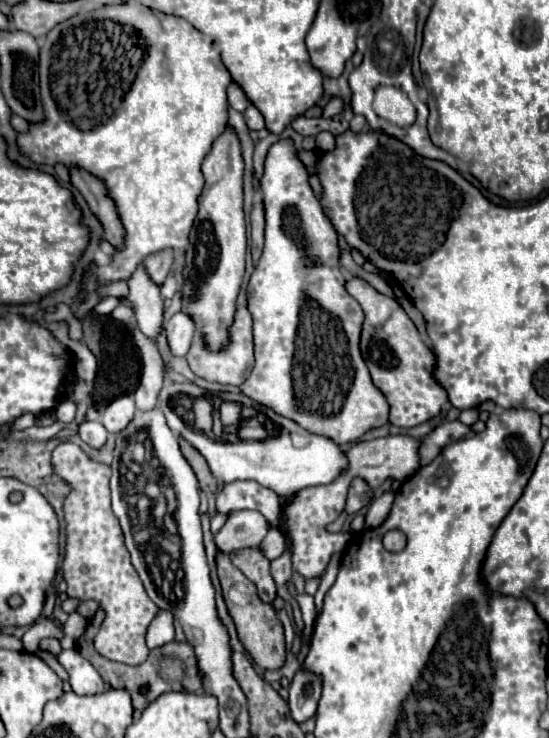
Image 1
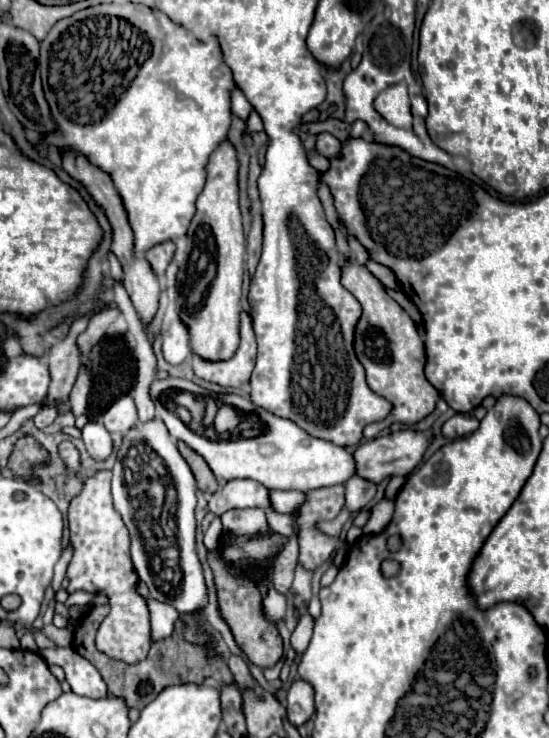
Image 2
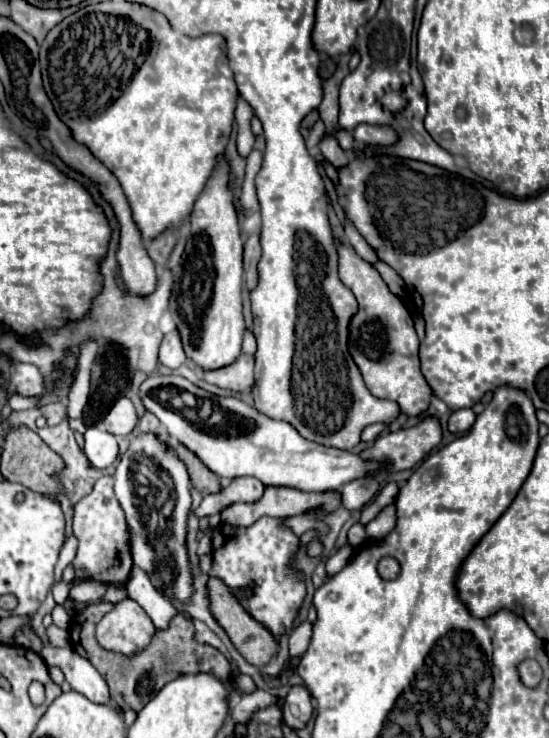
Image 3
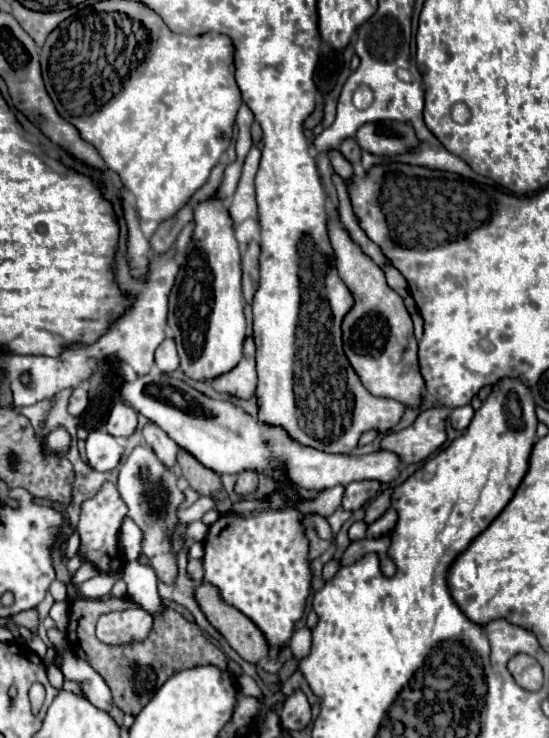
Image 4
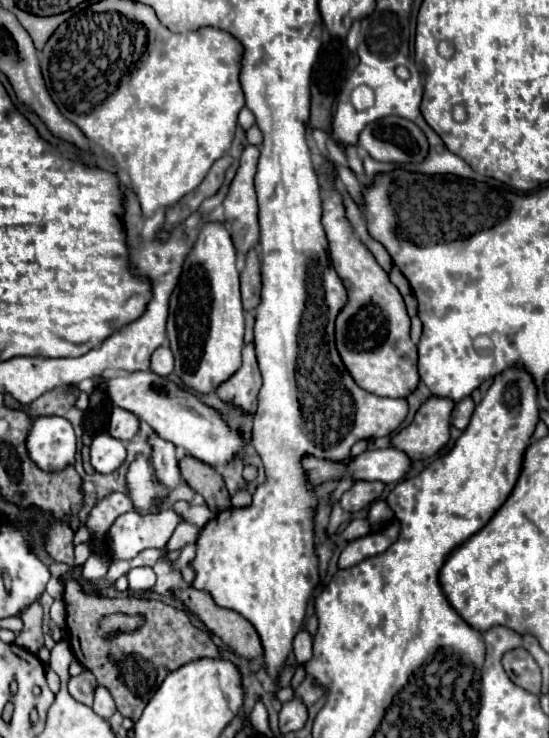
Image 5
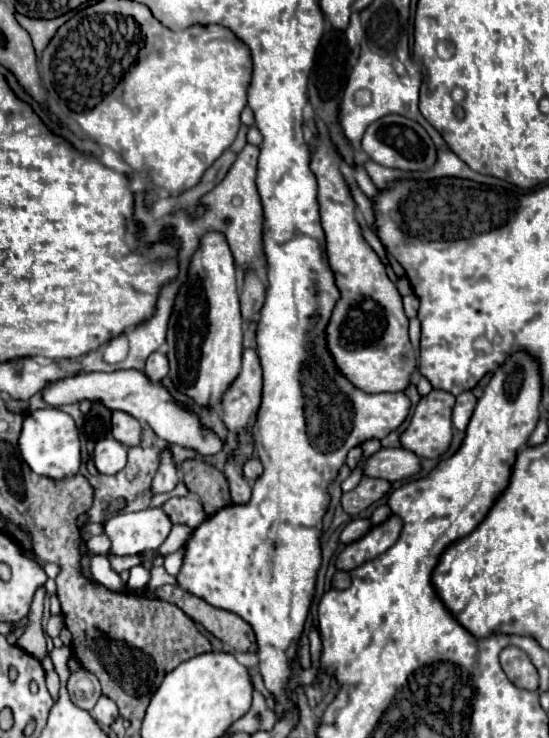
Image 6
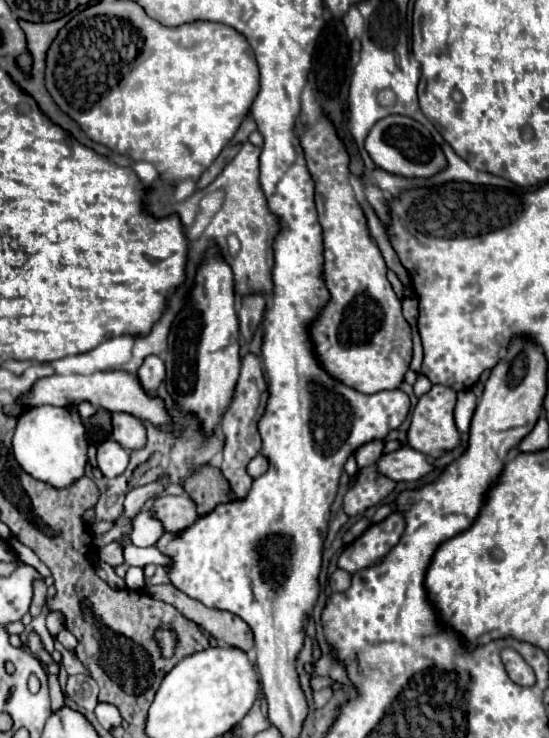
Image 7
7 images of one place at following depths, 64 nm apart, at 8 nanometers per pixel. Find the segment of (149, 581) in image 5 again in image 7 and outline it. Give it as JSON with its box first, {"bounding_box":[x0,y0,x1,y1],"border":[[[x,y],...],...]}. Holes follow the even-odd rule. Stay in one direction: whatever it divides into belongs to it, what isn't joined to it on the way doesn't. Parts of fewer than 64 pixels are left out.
{"bounding_box":[124,568,146,588],"border":[[[128,568],[124,580],[126,580],[128,588],[144,588],[146,586],[146,578],[144,578],[142,568]]]}

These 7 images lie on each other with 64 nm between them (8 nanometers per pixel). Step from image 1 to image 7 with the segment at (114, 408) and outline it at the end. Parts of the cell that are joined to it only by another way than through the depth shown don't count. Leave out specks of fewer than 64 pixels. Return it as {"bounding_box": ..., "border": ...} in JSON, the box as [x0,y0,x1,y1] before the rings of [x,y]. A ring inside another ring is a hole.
{"bounding_box":[112,412,146,450],"border":[[[126,412],[112,414],[112,438],[126,450],[136,450],[146,444],[146,430],[138,418]]]}

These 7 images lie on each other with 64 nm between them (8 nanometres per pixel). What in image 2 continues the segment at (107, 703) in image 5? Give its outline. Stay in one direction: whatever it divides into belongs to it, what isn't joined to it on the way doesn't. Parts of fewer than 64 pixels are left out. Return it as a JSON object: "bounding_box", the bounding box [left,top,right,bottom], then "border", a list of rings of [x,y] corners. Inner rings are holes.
{"bounding_box":[40,648,108,698],"border":[[[48,648],[40,650],[40,656],[48,664],[58,664],[64,668],[72,692],[88,698],[104,698],[108,694],[100,672],[74,648]]]}

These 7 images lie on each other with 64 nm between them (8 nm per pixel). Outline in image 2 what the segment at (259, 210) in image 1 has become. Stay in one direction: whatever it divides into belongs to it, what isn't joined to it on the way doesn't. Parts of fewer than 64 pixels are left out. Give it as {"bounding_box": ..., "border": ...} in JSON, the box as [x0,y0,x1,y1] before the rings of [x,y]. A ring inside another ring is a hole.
{"bounding_box":[248,214,262,276],"border":[[[256,214],[254,220],[252,220],[252,228],[248,232],[248,270],[250,270],[250,276],[254,274],[256,270],[256,264],[260,260],[260,248],[262,248],[262,216]]]}

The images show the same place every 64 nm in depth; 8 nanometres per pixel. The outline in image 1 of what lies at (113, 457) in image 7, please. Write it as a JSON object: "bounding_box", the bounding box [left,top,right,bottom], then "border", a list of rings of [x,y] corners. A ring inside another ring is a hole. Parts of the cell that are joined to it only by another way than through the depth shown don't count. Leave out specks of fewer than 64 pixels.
{"bounding_box":[78,422,108,448],"border":[[[84,422],[84,424],[80,424],[80,428],[78,428],[78,436],[80,436],[86,444],[90,444],[90,446],[94,446],[94,448],[100,448],[100,446],[106,442],[108,432],[106,432],[106,428],[104,428],[100,422]]]}

